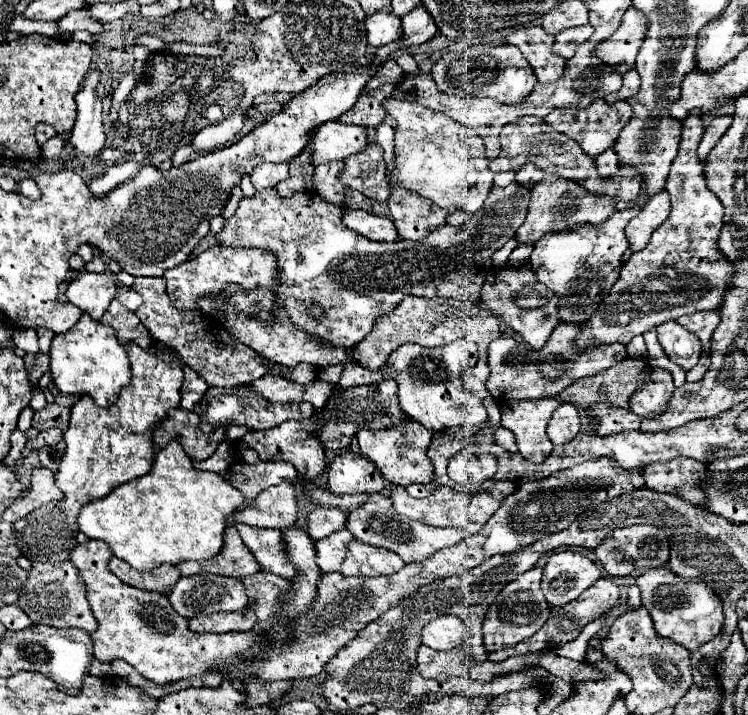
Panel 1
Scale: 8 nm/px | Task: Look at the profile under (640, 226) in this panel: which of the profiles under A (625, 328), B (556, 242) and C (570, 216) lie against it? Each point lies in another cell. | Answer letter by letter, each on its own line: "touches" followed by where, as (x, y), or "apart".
A: touches (661, 223)
B: touches (626, 226)
C: apart

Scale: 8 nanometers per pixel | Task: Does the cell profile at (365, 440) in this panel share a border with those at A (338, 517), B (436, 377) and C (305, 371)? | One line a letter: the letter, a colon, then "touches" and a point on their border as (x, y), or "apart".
A: apart
B: touches (420, 423)
C: apart

